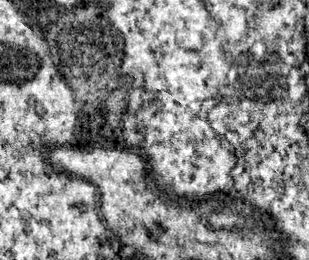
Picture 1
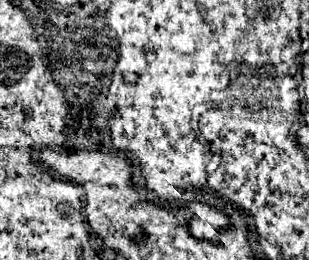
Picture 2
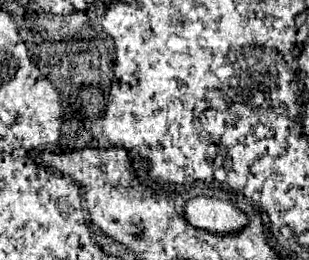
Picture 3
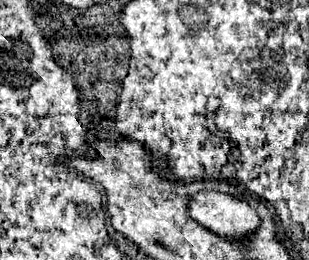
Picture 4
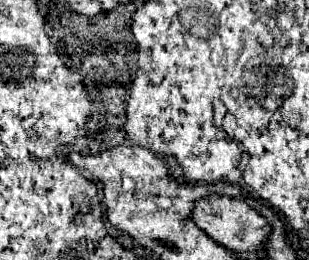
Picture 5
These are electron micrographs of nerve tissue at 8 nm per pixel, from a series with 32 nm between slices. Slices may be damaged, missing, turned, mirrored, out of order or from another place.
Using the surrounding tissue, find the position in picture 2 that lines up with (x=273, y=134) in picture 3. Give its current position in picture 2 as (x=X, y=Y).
(x=271, y=143)

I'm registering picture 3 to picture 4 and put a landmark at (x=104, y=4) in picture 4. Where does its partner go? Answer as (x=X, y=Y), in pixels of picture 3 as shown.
(x=89, y=12)

